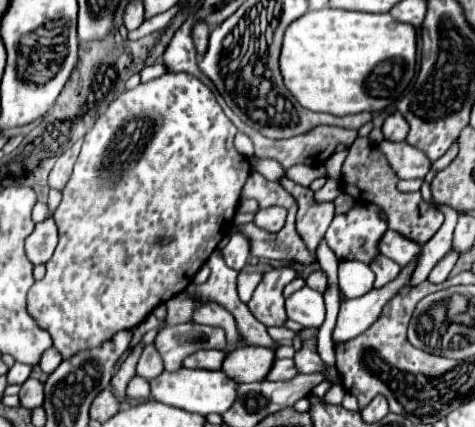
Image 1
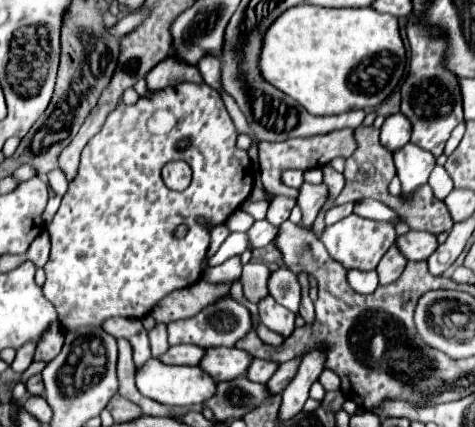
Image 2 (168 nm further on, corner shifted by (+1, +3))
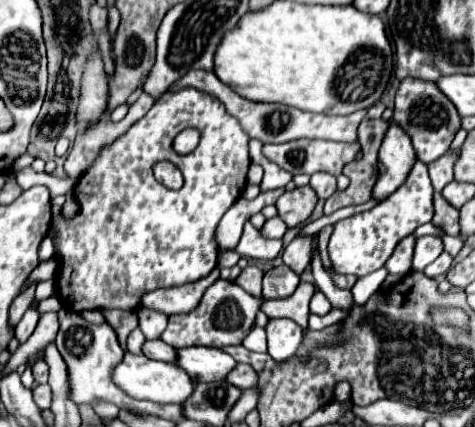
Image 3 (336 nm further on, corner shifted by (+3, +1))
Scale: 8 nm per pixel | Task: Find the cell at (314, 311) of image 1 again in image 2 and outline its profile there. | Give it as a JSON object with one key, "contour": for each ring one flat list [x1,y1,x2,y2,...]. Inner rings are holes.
{"contour":[[280,267,270,275,268,291,280,305,298,313,300,303,302,303,302,287,296,275,288,267]]}

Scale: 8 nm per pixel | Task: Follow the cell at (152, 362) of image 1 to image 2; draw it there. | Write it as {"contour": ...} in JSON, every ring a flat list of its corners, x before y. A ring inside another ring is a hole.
{"contour":[[156,323,156,327,150,331,150,349,152,349,152,357,158,359,160,355,164,355,164,351,168,351,168,341,166,341,166,325,164,323]]}

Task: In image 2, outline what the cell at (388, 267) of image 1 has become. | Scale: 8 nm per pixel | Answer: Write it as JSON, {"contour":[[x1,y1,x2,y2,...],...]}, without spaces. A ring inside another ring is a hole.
{"contour":[[392,245,392,247,386,251,386,255,380,259,378,267,376,267,376,273,378,273,378,277,380,277,380,285,388,285,388,283,396,281,396,279,402,275,406,263,408,263,408,261,404,259,404,255,400,255,398,247]]}

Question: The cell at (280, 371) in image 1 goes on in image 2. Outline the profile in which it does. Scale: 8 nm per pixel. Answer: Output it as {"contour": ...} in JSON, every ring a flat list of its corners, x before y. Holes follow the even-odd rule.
{"contour":[[254,359,246,377,256,381,256,383,268,383,270,377,276,373,276,369,278,369,278,363,268,363,264,359]]}

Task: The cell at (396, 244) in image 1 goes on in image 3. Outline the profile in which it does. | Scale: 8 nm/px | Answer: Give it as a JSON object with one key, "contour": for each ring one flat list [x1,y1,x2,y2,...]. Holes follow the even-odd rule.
{"contour":[[428,235,428,237,420,237,416,241,416,251,414,251,414,261,412,261,412,269,414,271,422,271,426,265,430,265,440,253,444,251,444,243,440,237]]}

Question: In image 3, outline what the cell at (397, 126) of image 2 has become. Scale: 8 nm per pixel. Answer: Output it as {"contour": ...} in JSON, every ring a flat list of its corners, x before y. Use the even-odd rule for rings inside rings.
{"contour":[[390,123,378,153,378,181,372,189,372,199,380,203,390,197,390,193,398,191,414,167,414,161,416,153,410,137,398,125]]}

